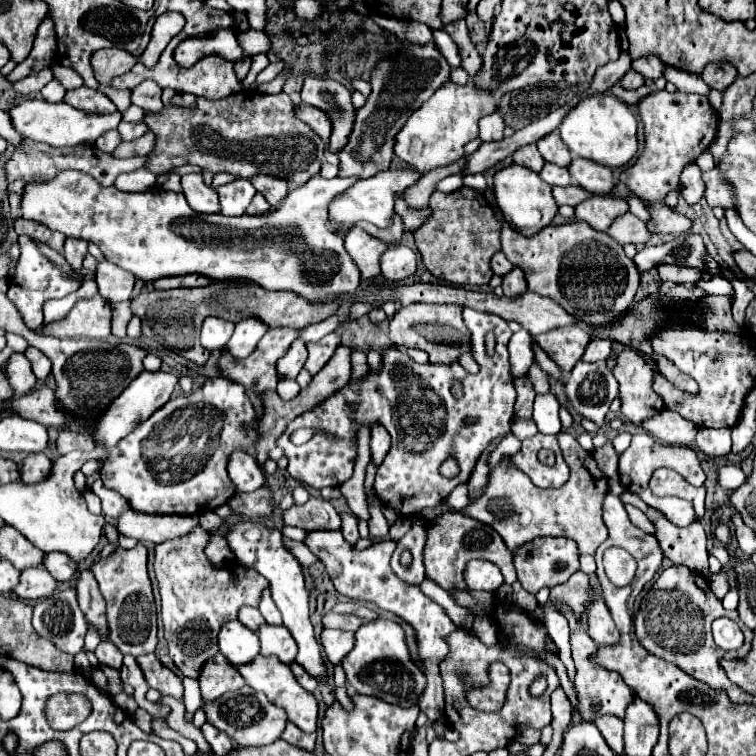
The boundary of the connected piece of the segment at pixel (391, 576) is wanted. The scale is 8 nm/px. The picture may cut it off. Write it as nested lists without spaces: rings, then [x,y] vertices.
[[[309,531],[305,541],[303,541],[317,557],[319,561],[327,567],[327,573],[333,577],[333,585],[341,595],[347,595],[351,599],[359,599],[365,603],[373,603],[379,609],[391,611],[399,617],[403,617],[417,633],[417,643],[419,643],[419,655],[427,673],[427,693],[423,693],[419,701],[419,709],[431,719],[437,721],[443,717],[443,681],[439,675],[439,663],[445,659],[449,653],[447,643],[443,637],[451,633],[451,629],[457,629],[455,623],[449,619],[445,609],[431,601],[419,585],[407,585],[405,581],[399,581],[395,573],[391,573],[389,559],[395,551],[395,543],[391,539],[375,541],[371,547],[365,551],[355,551],[341,535],[341,531]]]

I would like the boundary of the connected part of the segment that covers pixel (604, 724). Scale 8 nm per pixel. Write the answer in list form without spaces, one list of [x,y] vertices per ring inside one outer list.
[[[599,717],[595,725],[601,731],[607,745],[611,747],[611,751],[621,755],[623,753],[623,721],[619,717]]]

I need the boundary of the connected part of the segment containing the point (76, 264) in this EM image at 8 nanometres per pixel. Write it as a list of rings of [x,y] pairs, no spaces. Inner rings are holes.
[[[73,237],[65,241],[63,257],[67,259],[67,263],[69,263],[75,271],[81,269],[81,261],[83,261],[85,255],[87,255],[87,241],[83,241],[83,239],[73,239]]]

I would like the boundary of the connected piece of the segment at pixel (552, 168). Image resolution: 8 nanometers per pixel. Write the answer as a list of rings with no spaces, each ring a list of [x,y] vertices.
[[[545,163],[545,167],[543,167],[543,171],[539,173],[539,177],[541,177],[545,183],[553,185],[553,187],[555,187],[555,185],[567,187],[567,185],[573,183],[569,169],[559,167],[559,165],[551,165],[551,163]]]

